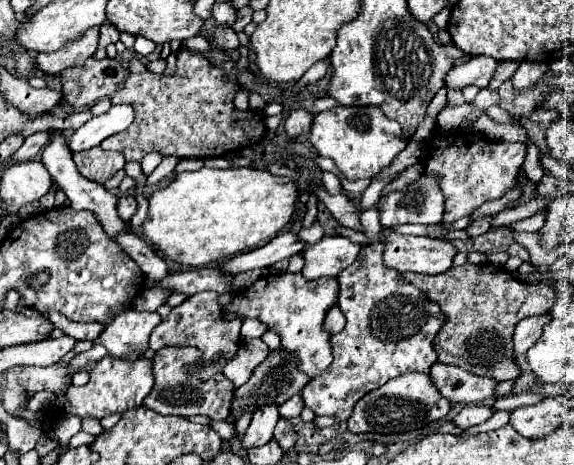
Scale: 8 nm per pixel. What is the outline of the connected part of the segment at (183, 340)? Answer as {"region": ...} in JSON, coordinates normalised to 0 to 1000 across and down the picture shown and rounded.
{"region":[[[343,630],[343,634],[333,634],[322,652],[305,660],[298,669],[298,677],[287,682],[274,699],[274,708],[267,708],[267,716],[263,716],[260,727],[260,748],[275,755],[293,744],[336,742],[336,746],[354,755],[354,772],[357,776],[368,776],[371,763],[382,763],[382,776],[375,785],[347,789],[347,794],[336,794],[336,798],[347,802],[350,815],[364,815],[375,802],[382,802],[389,794],[389,785],[399,776],[399,768],[406,768],[413,759],[413,746],[416,746],[413,733],[420,733],[420,720],[416,720],[420,690],[416,686],[389,690],[378,639],[382,639],[378,630]]]}

